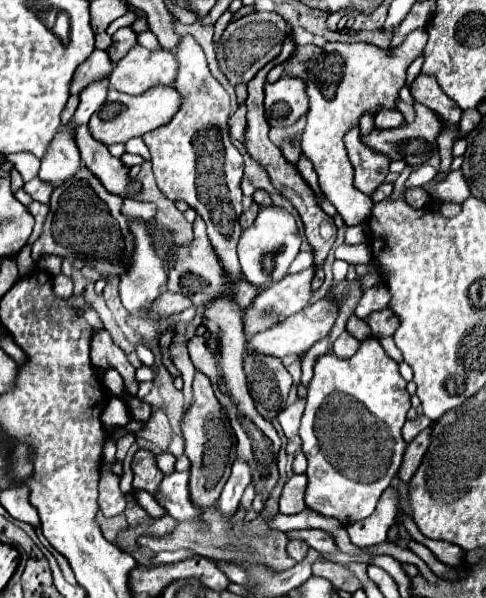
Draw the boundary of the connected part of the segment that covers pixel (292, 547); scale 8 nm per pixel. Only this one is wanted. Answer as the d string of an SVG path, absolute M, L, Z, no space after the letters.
M289 539L289 543L287 543L287 553L289 553L295 561L301 561L301 559L305 557L307 549L309 549L309 545L307 545L307 543L301 543L299 539Z

